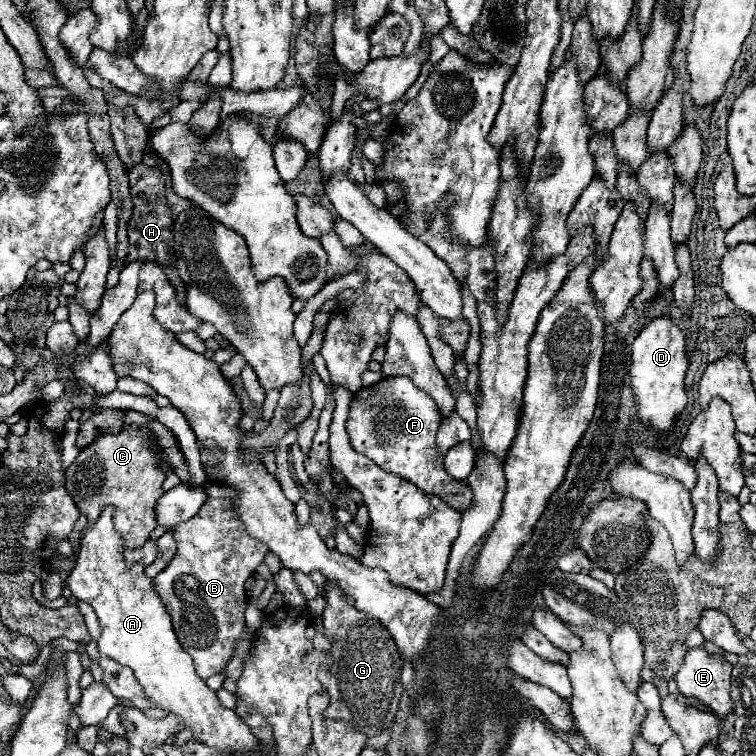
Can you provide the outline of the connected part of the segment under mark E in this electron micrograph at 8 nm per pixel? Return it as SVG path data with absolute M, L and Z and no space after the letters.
M692 648L688 650L680 672L676 674L676 684L684 696L700 700L702 704L710 706L716 716L724 718L734 712L734 704L730 700L730 676L732 676L732 666L726 662L724 656L708 654L704 648Z

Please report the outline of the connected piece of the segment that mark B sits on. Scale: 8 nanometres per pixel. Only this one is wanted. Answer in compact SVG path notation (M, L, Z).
M211 498L186 522L174 526L176 556L152 586L172 616L174 632L182 648L192 656L200 678L210 678L226 668L234 644L244 632L244 610L248 604L244 582L256 572L268 548L248 536L242 520L226 498Z

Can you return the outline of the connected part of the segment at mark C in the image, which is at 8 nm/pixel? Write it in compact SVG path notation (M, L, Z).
M126 426L120 434L102 434L90 446L80 450L76 462L66 470L66 490L80 508L80 512L88 518L88 526L92 526L104 506L114 506L114 528L120 532L124 540L124 548L138 548L148 538L150 532L158 526L156 524L156 502L164 494L162 482L166 478L166 470L160 468L154 448L150 446L152 432L146 426Z

